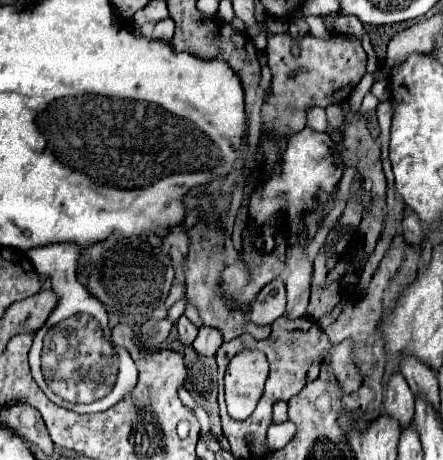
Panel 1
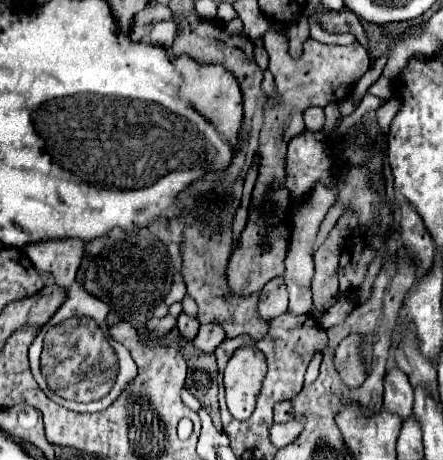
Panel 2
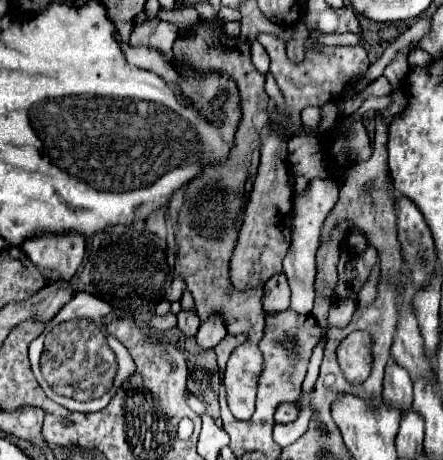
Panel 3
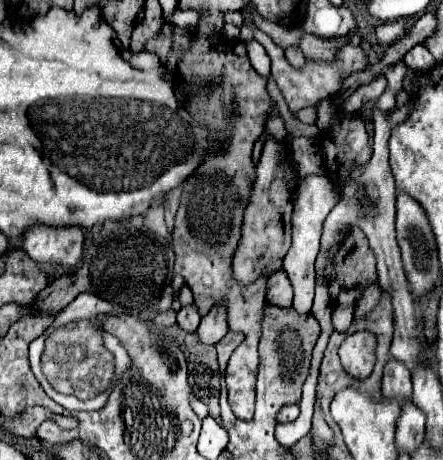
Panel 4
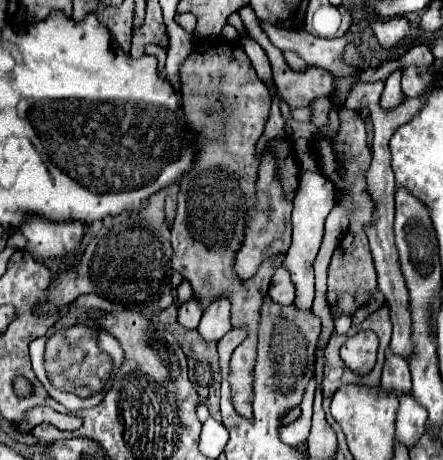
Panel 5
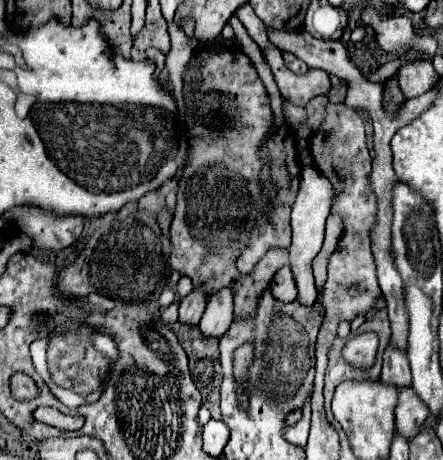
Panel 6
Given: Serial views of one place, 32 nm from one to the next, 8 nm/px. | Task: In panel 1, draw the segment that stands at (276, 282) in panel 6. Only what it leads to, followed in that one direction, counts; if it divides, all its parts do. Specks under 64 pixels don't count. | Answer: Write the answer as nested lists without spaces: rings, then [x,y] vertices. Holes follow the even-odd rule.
[[[282,280],[268,282],[250,308],[250,318],[256,324],[272,324],[286,310],[286,288]]]

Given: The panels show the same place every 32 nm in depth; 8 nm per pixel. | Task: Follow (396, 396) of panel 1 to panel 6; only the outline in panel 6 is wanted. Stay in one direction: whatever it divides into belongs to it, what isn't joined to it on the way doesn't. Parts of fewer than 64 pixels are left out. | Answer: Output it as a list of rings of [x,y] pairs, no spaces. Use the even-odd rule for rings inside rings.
[[[392,342],[388,344],[388,348],[384,350],[382,356],[382,376],[380,380],[386,384],[396,384],[398,388],[412,384],[412,376],[410,376],[410,364],[406,358],[406,352],[396,348]]]

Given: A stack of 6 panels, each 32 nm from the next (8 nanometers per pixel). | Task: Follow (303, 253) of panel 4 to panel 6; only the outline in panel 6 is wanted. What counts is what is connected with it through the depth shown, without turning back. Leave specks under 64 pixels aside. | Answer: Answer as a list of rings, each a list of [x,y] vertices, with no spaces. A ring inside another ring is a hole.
[[[304,166],[302,176],[300,176],[300,190],[296,196],[296,202],[292,204],[292,244],[290,244],[290,266],[294,272],[294,280],[298,284],[298,300],[302,304],[312,304],[316,300],[316,286],[314,286],[314,276],[312,276],[312,260],[322,248],[324,242],[324,224],[330,214],[332,206],[332,184],[330,180],[320,174],[314,166]]]

